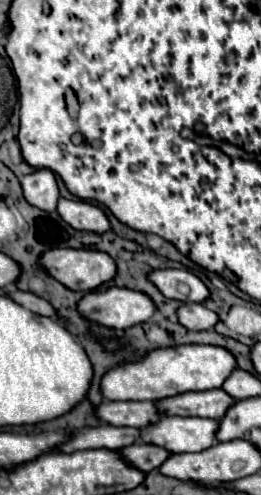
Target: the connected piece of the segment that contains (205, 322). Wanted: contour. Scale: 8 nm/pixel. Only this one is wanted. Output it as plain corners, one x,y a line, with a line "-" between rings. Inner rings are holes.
192,302
182,304
176,310
176,316
178,322
188,330
210,330
218,322
218,316
212,310
208,310
204,304
192,304

